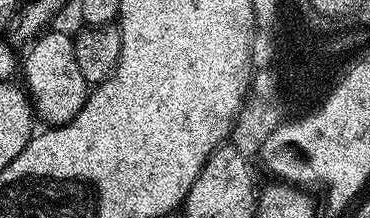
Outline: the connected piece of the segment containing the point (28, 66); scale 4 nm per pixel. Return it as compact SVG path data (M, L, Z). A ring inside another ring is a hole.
M48 30L35 41L36 44L22 60L23 83L30 97L35 115L45 120L45 125L59 126L68 124L79 114L88 99L90 85L85 80L82 70L78 70L76 46L71 35ZM28 83L28 84L27 84Z

